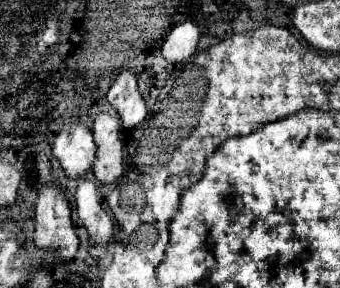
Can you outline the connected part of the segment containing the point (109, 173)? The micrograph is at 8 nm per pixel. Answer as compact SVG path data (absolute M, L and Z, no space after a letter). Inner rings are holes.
M109 109L95 119L93 135L97 143L97 159L93 175L101 185L113 183L123 175L123 143L121 143L121 119L117 111Z

